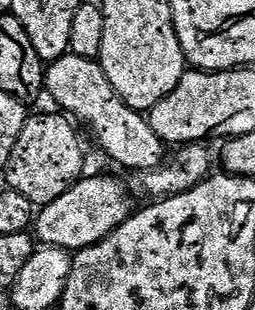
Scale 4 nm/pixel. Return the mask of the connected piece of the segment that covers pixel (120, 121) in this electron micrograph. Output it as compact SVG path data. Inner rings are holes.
M72 55L59 58L45 69L45 88L48 96L57 100L58 110L89 125L90 131L97 136L102 151L115 164L122 165L125 169L141 169L140 171L160 169L166 164L165 142L159 139L159 135L155 135L155 131L151 131L148 120L138 110L127 107L125 100L113 90L100 60L92 61Z

